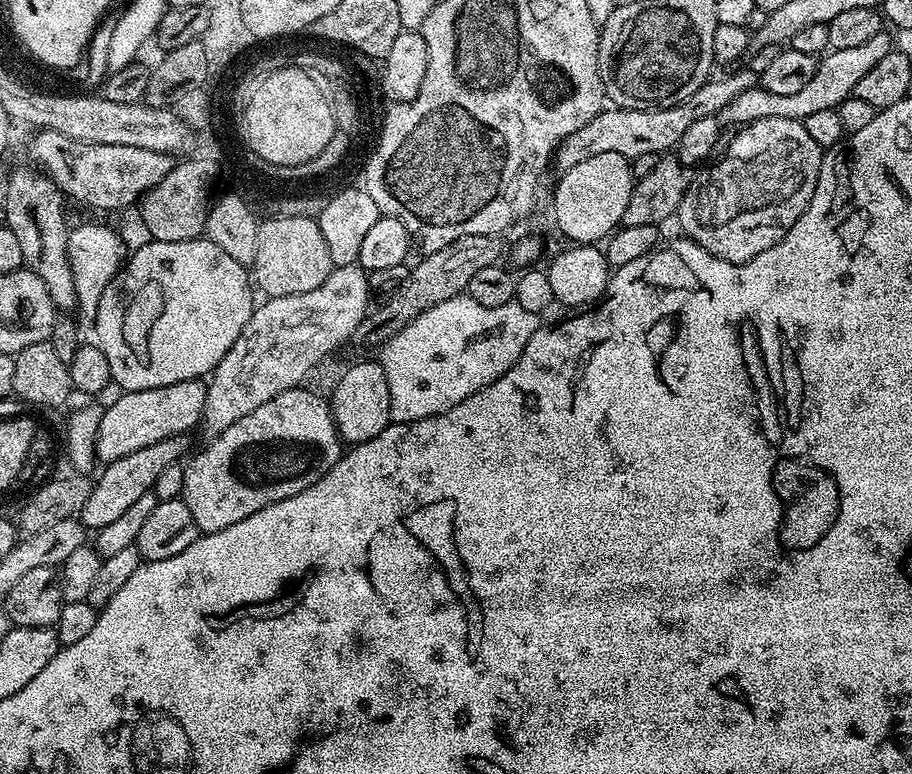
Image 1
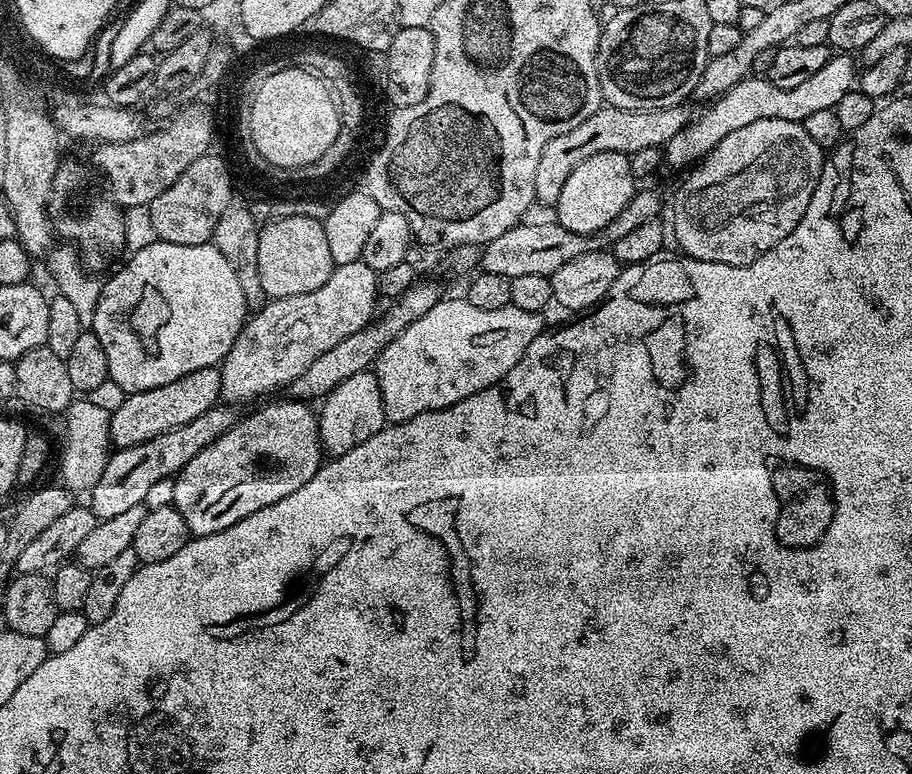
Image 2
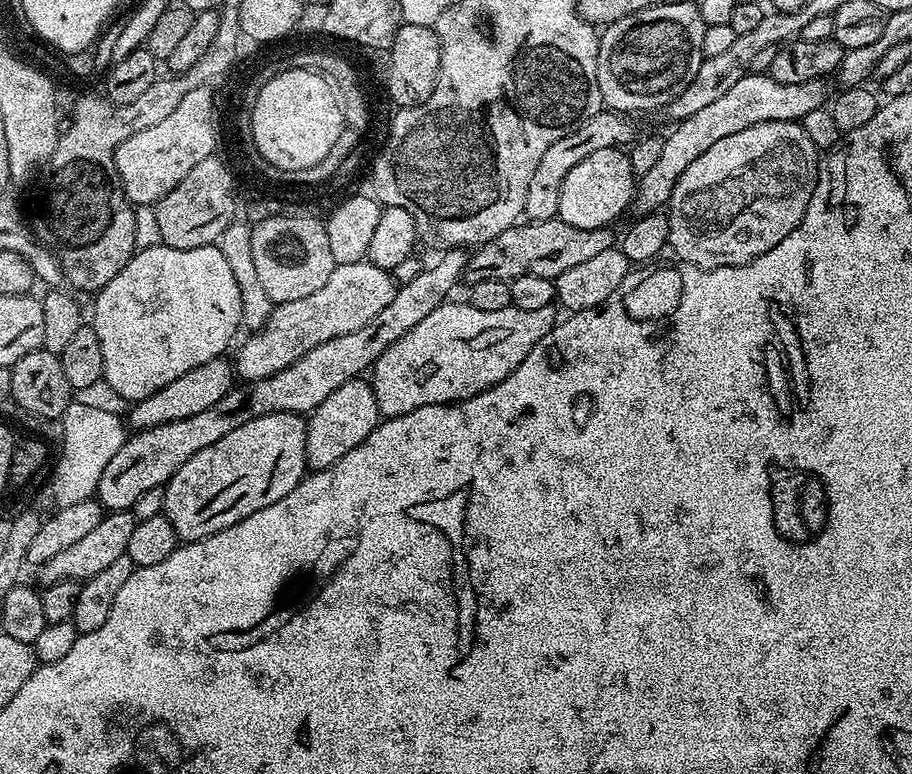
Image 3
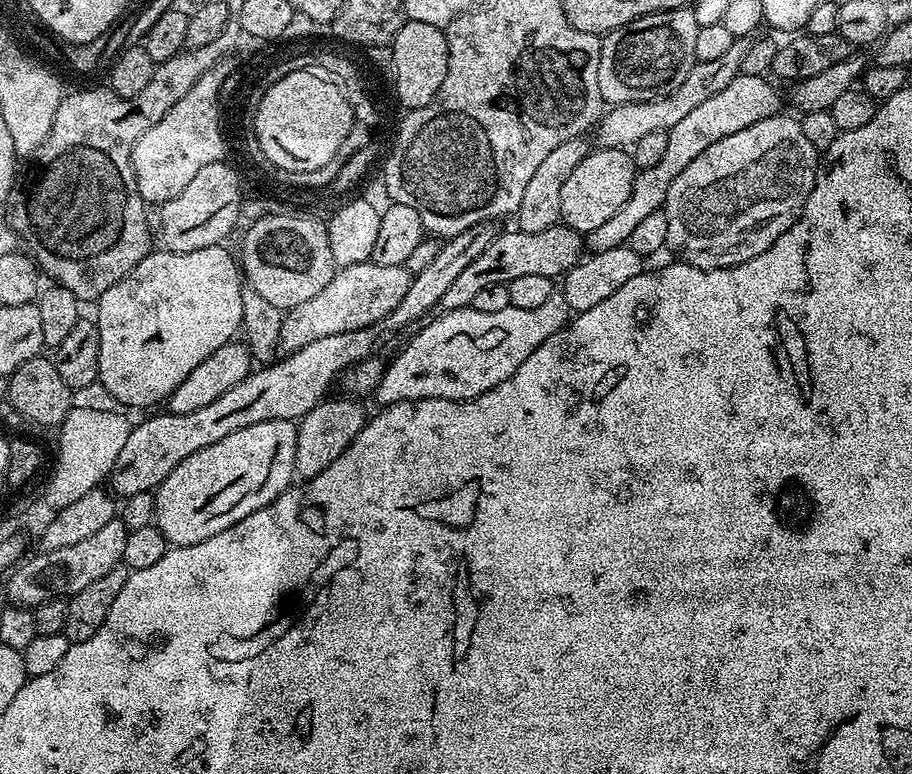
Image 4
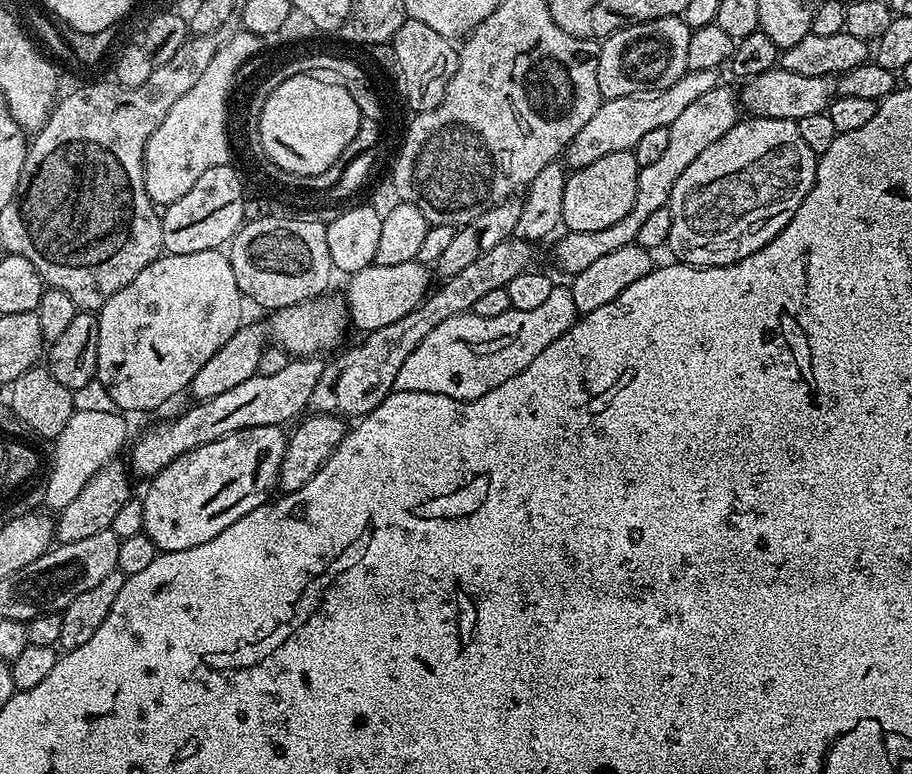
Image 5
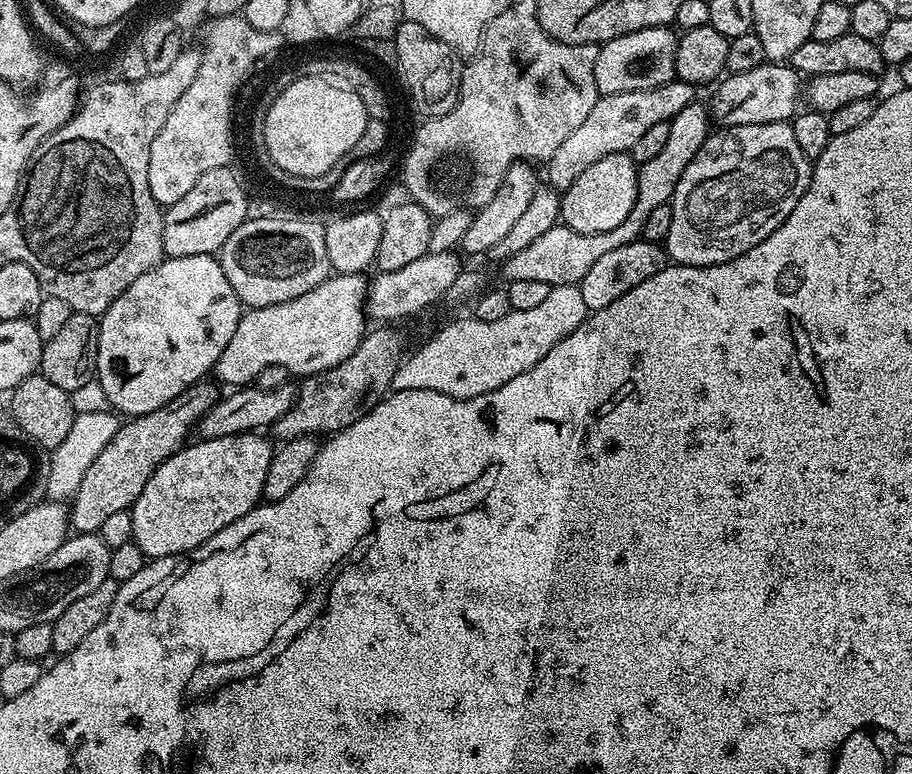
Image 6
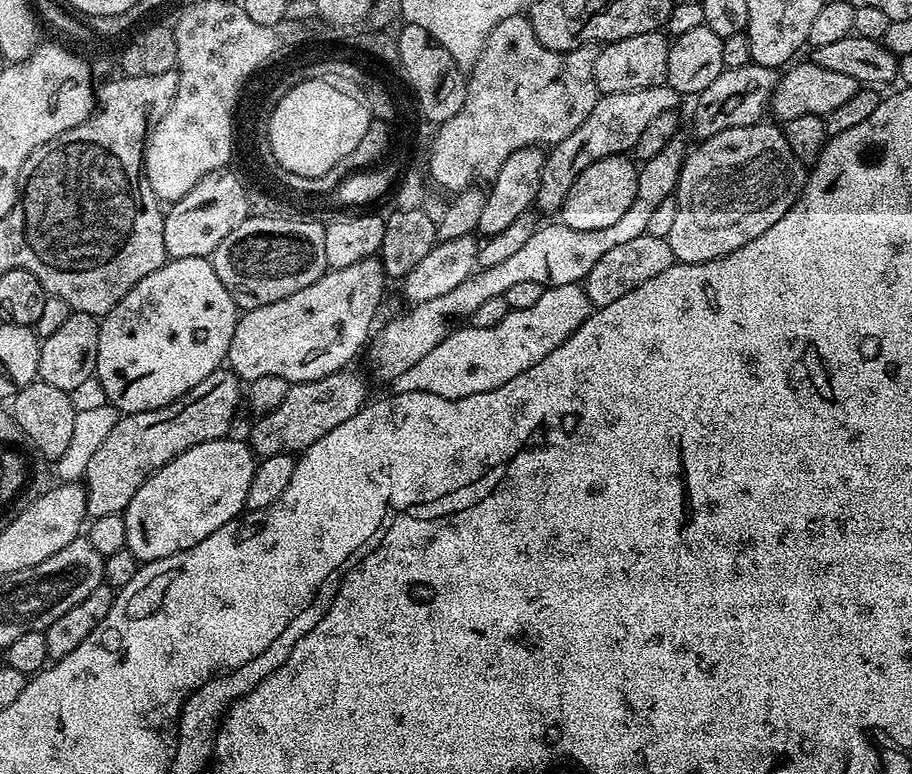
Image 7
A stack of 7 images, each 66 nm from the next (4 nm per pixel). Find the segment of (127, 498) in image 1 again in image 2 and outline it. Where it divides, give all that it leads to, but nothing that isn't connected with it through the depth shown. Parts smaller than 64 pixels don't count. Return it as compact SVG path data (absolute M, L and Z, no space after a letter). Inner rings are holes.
M217 406L206 410L194 422L186 422L186 426L178 426L166 430L166 434L158 434L158 438L150 438L150 442L138 442L138 446L117 448L106 462L106 470L102 470L102 478L90 489L90 507L97 521L115 518L118 514L130 510L130 506L144 503L146 494L158 482L175 477L210 442L222 438L238 419L237 409L232 406Z

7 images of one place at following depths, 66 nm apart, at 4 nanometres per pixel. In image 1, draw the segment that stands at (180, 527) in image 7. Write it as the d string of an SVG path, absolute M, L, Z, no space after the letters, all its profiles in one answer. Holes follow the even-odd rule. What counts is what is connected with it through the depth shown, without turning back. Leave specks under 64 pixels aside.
M308 386L291 388L278 394L278 398L270 398L270 402L262 402L258 410L250 410L250 414L238 418L234 426L222 430L222 434L211 437L207 443L192 461L187 461L182 493L201 533L226 530L226 526L234 526L234 522L242 522L242 518L250 518L250 514L266 506L314 486L342 455L342 441L336 432L329 401L311 392Z

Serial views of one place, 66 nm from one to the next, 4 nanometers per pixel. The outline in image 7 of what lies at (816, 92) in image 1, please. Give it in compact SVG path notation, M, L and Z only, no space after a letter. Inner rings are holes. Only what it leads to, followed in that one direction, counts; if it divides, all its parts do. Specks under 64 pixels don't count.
M677 138L666 142L666 146L662 146L659 154L654 154L654 158L645 160L639 165L638 194L634 198L630 210L626 210L626 214L622 214L622 218L618 218L618 222L614 222L614 226L606 226L606 230L574 230L562 222L555 222L556 224L548 224L545 228L544 225L537 227L536 232L530 234L530 239L512 257L504 259L501 264L480 268L468 276L466 282L462 282L462 286L454 286L454 290L440 295L439 298L430 298L430 302L412 304L405 316L390 321L380 333L377 331L371 337L366 348L366 356L368 352L368 364L372 367L373 374L384 382L391 382L394 378L398 378L398 374L406 374L406 370L410 370L410 366L415 366L421 358L426 358L426 354L430 354L430 350L434 350L434 346L438 346L438 342L442 342L442 338L449 336L457 326L463 325L472 317L474 310L478 310L478 306L482 306L489 298L504 296L506 290L510 290L510 286L521 282L538 282L544 288L553 288L554 286L578 284L587 280L590 270L594 270L594 265L609 250L615 250L618 246L645 235L646 226L650 222L654 209L661 202L673 199L676 183L684 165L684 157L690 151L689 145L684 145L682 140Z

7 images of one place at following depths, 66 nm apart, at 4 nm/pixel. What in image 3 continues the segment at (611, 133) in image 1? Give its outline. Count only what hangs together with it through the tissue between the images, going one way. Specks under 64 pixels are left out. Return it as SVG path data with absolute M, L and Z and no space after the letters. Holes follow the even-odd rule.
M602 110L594 114L594 118L578 126L578 130L566 134L566 138L558 138L554 146L548 147L530 178L530 186L526 190L524 216L529 221L557 219L560 215L558 197L562 195L562 182L566 182L566 174L570 174L570 170L574 170L574 166L578 166L578 162L582 162L582 158L587 158L589 154L607 148L631 145L637 139L638 131L636 132L635 126L628 120L631 119L623 112Z

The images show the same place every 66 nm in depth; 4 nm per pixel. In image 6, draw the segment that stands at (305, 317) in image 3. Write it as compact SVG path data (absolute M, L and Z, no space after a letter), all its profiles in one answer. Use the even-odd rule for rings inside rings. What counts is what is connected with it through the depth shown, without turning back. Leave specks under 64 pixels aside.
M443 252L442 254L428 253L415 262L402 266L402 270L380 272L371 277L368 286L368 299L366 312L376 322L400 322L407 316L416 316L419 312L427 310L431 304L443 301L448 295L450 286L454 286L454 278L462 271L459 255L456 252Z

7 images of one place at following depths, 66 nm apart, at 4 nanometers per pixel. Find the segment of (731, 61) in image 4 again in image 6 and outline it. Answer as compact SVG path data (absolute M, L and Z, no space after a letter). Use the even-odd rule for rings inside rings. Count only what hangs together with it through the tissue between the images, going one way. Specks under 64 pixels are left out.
M674 79L669 84L658 86L654 90L630 90L626 94L610 94L600 96L594 102L594 110L575 128L567 138L554 150L554 154L547 160L547 187L563 193L574 183L578 174L586 170L586 166L606 158L606 154L619 152L631 153L634 142L650 130L650 126L658 126L658 122L668 122L686 106L693 103L693 85Z

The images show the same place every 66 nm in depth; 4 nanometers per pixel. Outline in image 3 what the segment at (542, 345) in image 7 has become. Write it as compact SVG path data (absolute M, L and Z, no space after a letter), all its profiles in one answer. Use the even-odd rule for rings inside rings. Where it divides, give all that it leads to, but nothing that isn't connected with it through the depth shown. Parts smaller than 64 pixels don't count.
M445 302L438 310L426 314L414 330L402 334L394 346L390 346L378 358L370 369L370 383L374 390L374 398L378 398L378 410L381 417L401 416L410 414L410 410L418 410L418 406L431 404L450 404L457 400L465 400L471 396L482 394L487 388L492 388L502 378L506 378L550 334L558 323L555 307L542 310L474 310L466 302L452 304Z

